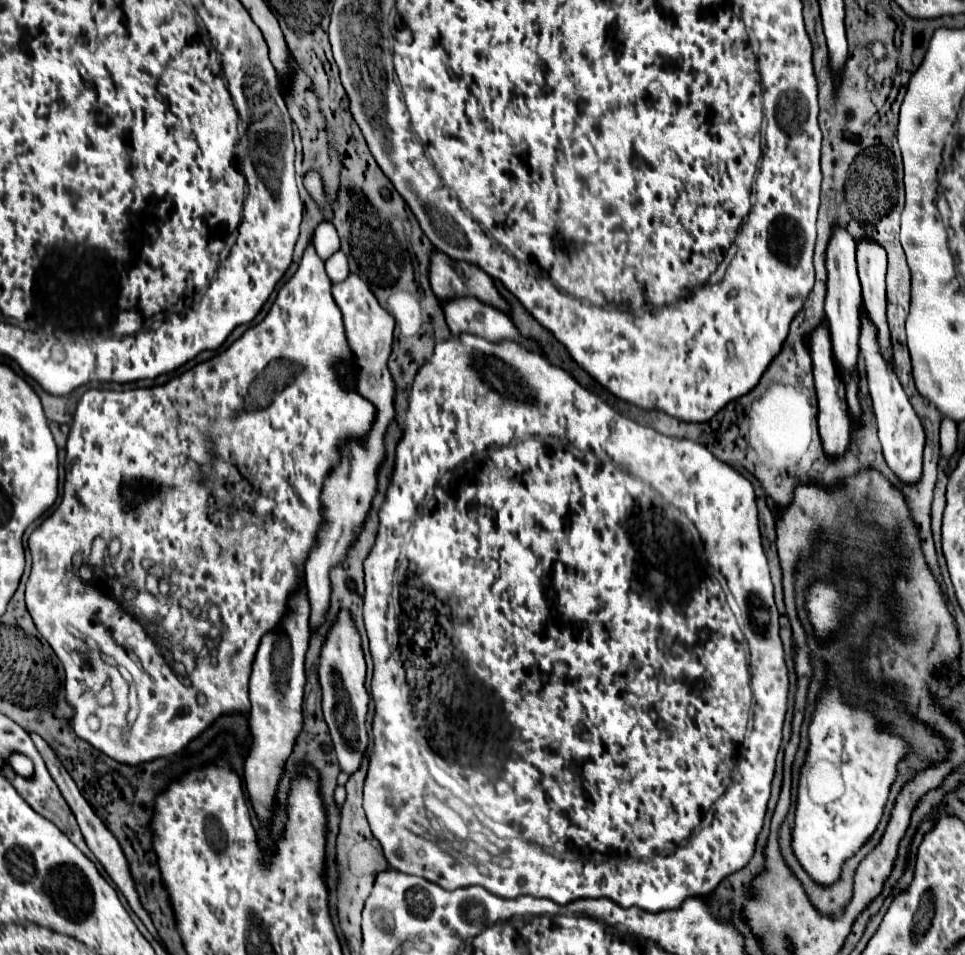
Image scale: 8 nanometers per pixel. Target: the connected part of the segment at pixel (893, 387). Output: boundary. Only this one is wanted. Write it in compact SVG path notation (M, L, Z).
M862 316L862 334L860 334L860 356L866 360L868 370L868 388L872 396L872 406L878 422L878 436L882 442L884 458L890 470L906 484L916 484L922 478L922 450L924 450L924 428L920 424L920 418L916 416L912 404L908 402L906 392L902 390L894 370L890 364L880 356L880 350L876 348L876 330L872 324L868 324L866 316Z

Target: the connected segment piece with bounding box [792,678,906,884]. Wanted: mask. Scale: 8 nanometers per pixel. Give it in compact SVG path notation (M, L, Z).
M830 678L812 714L810 748L806 764L800 770L796 824L792 834L796 858L816 882L836 882L842 862L876 830L888 800L890 784L896 778L896 762L904 752L906 744L888 732L878 732L868 712L852 710L842 704L838 682Z

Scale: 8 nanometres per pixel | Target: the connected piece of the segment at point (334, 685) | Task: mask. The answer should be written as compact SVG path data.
M342 610L338 616L338 622L334 624L324 648L322 648L322 658L320 658L320 686L324 694L324 718L332 734L334 750L338 756L340 770L348 776L360 770L364 758L366 758L366 748L368 748L368 730L366 730L366 714L368 714L368 702L370 694L364 686L366 680L366 664L362 656L362 646L360 646L360 636L358 630L354 628L354 622L350 620L348 610Z

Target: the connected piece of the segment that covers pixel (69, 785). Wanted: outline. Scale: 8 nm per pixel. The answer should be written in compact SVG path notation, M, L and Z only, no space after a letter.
M32 734L32 740L34 740L34 744L36 744L36 748L38 748L38 752L40 752L40 756L44 758L44 762L46 762L46 768L48 768L48 772L50 772L50 776L52 776L52 780L56 782L56 786L60 788L60 792L62 792L62 796L64 796L64 800L68 802L68 806L72 808L72 812L74 812L74 816L76 816L76 820L78 820L78 824L80 824L80 830L82 830L82 834L84 834L84 840L86 840L86 844L88 844L88 848L94 852L94 856L100 860L100 864L106 868L106 872L110 874L110 878L116 882L116 886L122 890L122 894L128 898L128 902L130 902L130 906L132 906L132 910L142 918L142 922L148 926L148 930L158 938L158 934L156 934L156 928L154 928L154 924L152 924L152 920L150 920L150 916L148 916L148 912L140 906L140 902L138 902L138 896L136 896L136 888L134 888L134 884L132 884L132 876L128 876L128 864L126 864L126 858L124 858L124 852L122 852L122 848L120 848L120 844L118 844L118 840L114 838L114 834L106 828L106 824L94 814L94 810L90 808L90 804L86 802L86 798L82 796L82 792L78 790L78 786L76 786L76 782L72 780L72 776L66 772L66 768L60 764L60 760L56 758L56 754L52 752L52 748L46 744L46 740L42 740L38 734Z

